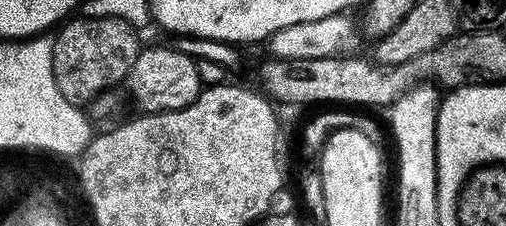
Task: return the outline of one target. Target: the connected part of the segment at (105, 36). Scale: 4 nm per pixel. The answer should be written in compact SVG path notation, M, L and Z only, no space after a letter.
M71 17L53 35L52 76L64 100L82 108L93 102L96 95L117 87L117 82L125 83L140 53L138 36L139 31L122 19Z

